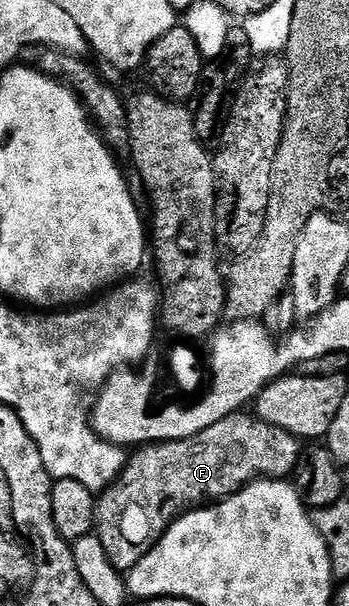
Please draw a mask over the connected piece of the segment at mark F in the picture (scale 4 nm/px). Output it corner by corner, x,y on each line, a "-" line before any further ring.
248,411
226,415
226,419
218,419
214,427
206,427
206,431
198,431
198,435
190,439
162,441
137,448
133,452
136,454
127,458
115,483
99,494
96,503
95,536
100,538
102,547
106,547
106,555
110,555
110,563
114,568
121,571
133,569
179,517
205,503
215,503
232,497
253,481
283,481
291,478
295,474
297,463
300,462
301,452
301,438
290,435
290,431
282,431
282,427
266,423

